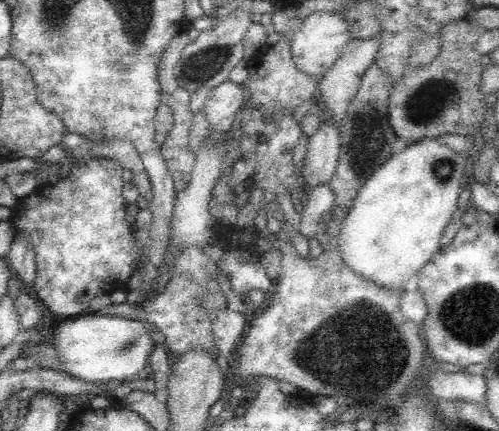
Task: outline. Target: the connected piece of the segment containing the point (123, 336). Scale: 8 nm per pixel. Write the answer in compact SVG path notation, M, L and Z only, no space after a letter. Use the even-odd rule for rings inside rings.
M86 312L66 318L53 327L52 346L59 354L61 372L75 380L93 385L103 385L109 381L123 382L137 379L145 371L154 348L150 326L139 319L129 319L103 312Z

